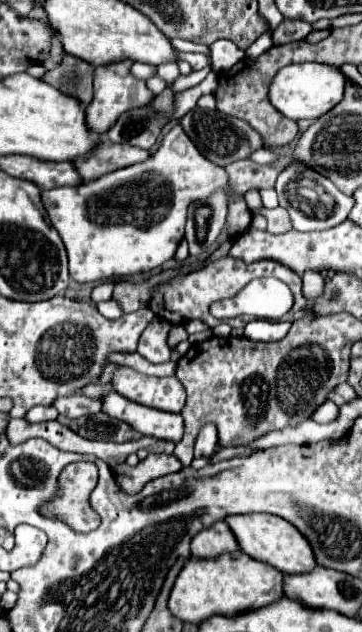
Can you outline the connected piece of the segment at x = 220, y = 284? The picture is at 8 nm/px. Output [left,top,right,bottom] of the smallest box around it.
[149,256,309,328]

